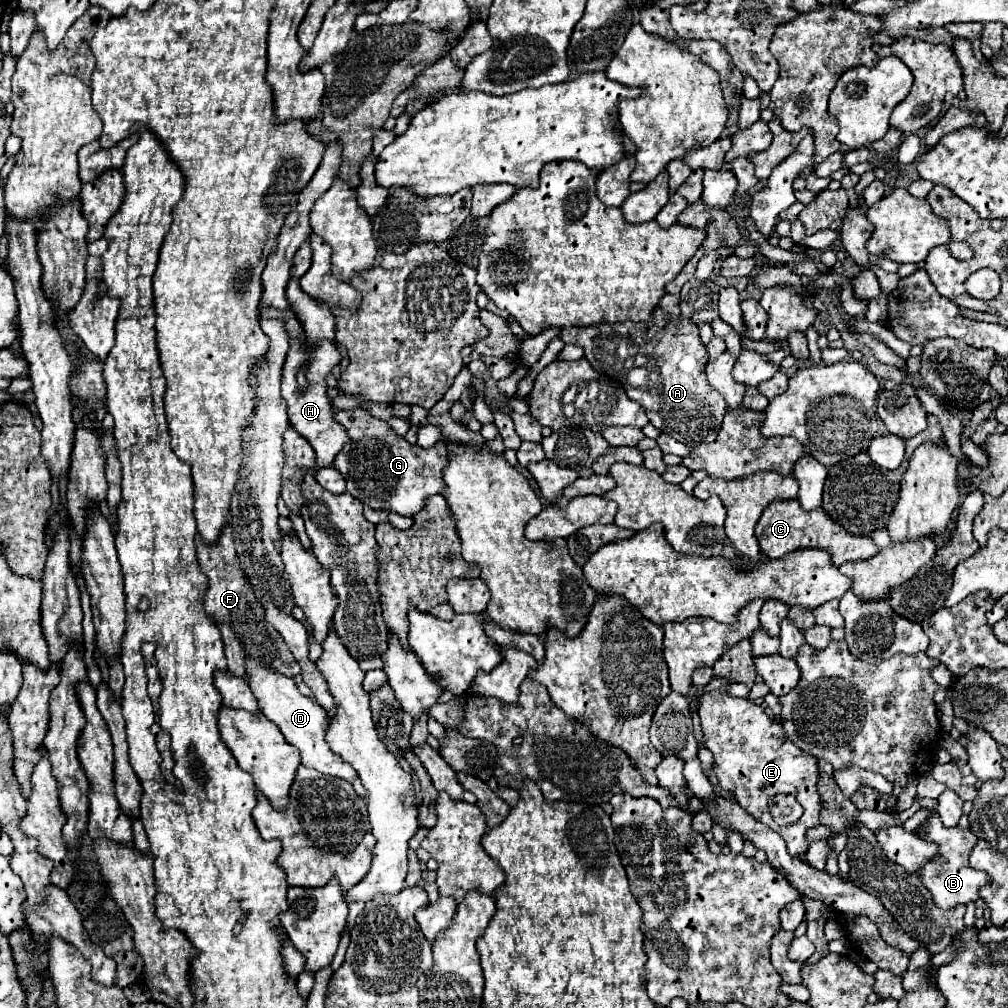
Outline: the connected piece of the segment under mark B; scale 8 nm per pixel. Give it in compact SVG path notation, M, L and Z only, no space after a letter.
M931 814L931 818L927 820L925 826L927 826L927 830L921 838L927 842L935 842L939 846L939 850L933 860L929 860L927 864L923 864L919 868L919 878L931 892L935 904L941 910L949 910L949 908L955 908L957 904L965 906L967 902L975 902L979 898L979 888L983 888L987 882L991 882L991 878L987 878L987 874L969 866L969 854L975 846L975 836L971 836L969 828L967 830L963 830L959 826L945 828L939 822L937 814Z

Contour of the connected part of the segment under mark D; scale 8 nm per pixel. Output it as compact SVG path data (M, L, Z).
M245 656L245 670L247 670L247 684L253 692L253 696L257 698L261 712L271 722L275 722L279 726L279 730L283 732L285 740L301 752L301 764L303 766L315 768L327 776L343 778L347 782L357 778L355 770L347 762L343 762L325 742L325 730L327 730L327 722L329 722L327 712L313 698L301 694L293 678L287 678L287 676L275 672L269 664L263 664L261 660L249 658L249 656Z

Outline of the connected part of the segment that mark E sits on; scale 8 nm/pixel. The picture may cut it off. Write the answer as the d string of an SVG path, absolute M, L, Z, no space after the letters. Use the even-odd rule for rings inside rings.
M723 690L707 692L699 698L699 718L701 730L705 738L705 746L713 754L715 772L719 778L719 786L723 790L731 790L743 810L747 810L755 820L771 826L785 842L791 854L799 856L807 852L805 832L819 824L819 768L817 758L799 750L783 726L775 722L771 716L763 712L761 706L747 698L733 698ZM775 794L793 794L797 802L803 806L803 816L791 826L775 824L769 812L769 800Z

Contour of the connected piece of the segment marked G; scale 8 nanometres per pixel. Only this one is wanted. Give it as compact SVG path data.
M353 408L333 414L351 438L333 460L333 466L347 480L347 492L371 508L397 512L401 516L415 516L431 494L441 494L445 488L443 470L447 466L447 448L437 442L433 448L411 446L403 436L387 430L387 424L373 418L369 412Z

